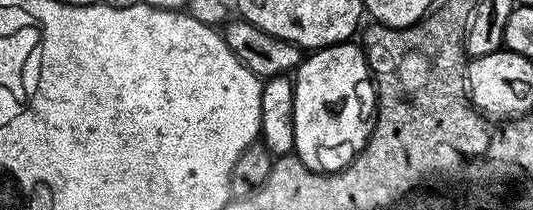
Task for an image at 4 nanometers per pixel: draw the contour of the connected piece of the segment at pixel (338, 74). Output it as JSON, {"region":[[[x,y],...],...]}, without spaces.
{"region":[[[355,43],[326,45],[324,49],[314,50],[310,55],[302,58],[294,74],[293,84],[295,86],[294,156],[301,158],[315,173],[341,171],[363,150],[365,143],[371,137],[371,130],[375,123],[377,86],[373,80],[371,66],[367,63],[366,52]]]}

